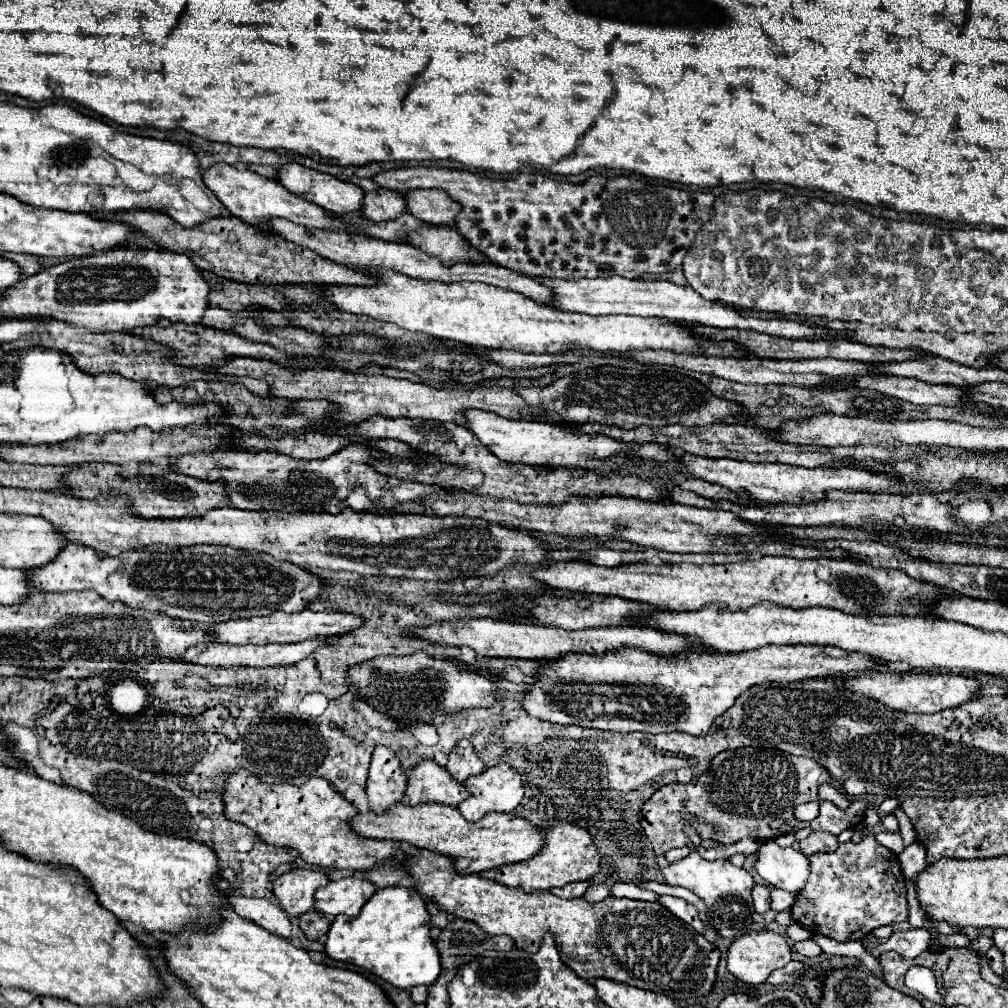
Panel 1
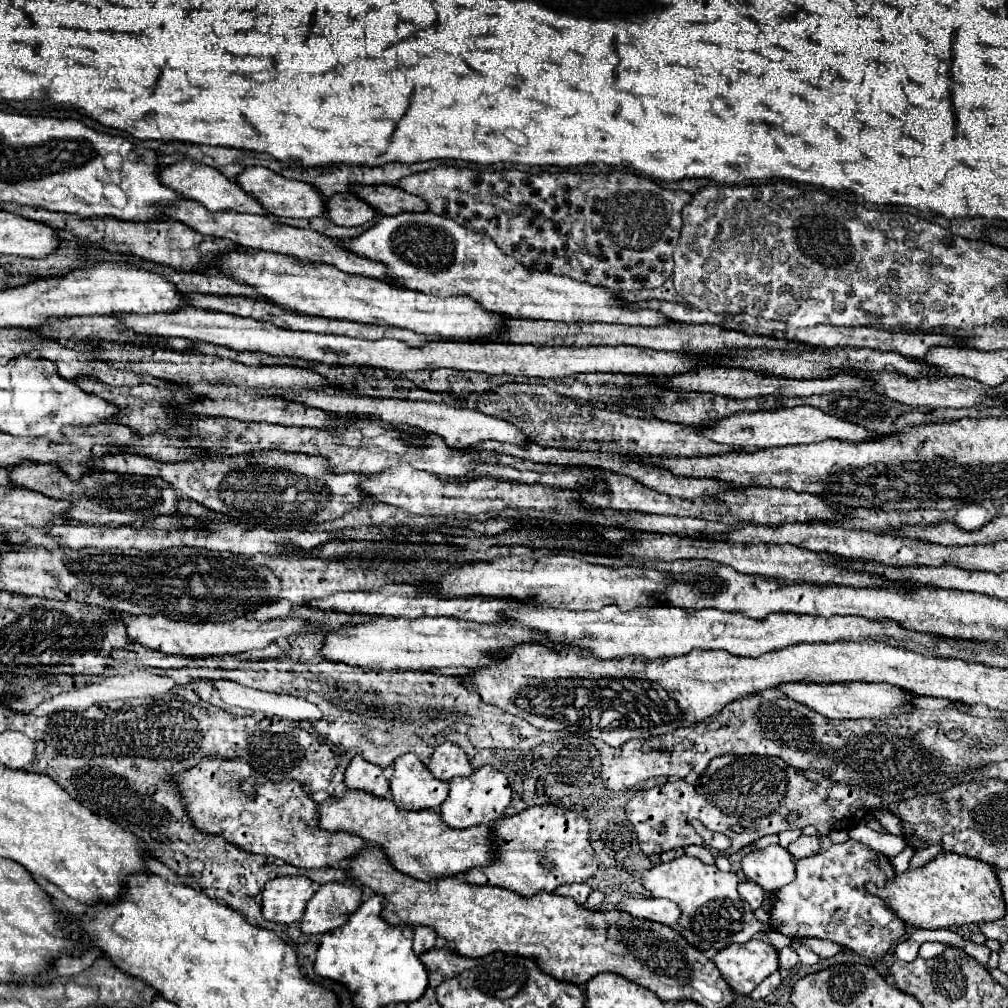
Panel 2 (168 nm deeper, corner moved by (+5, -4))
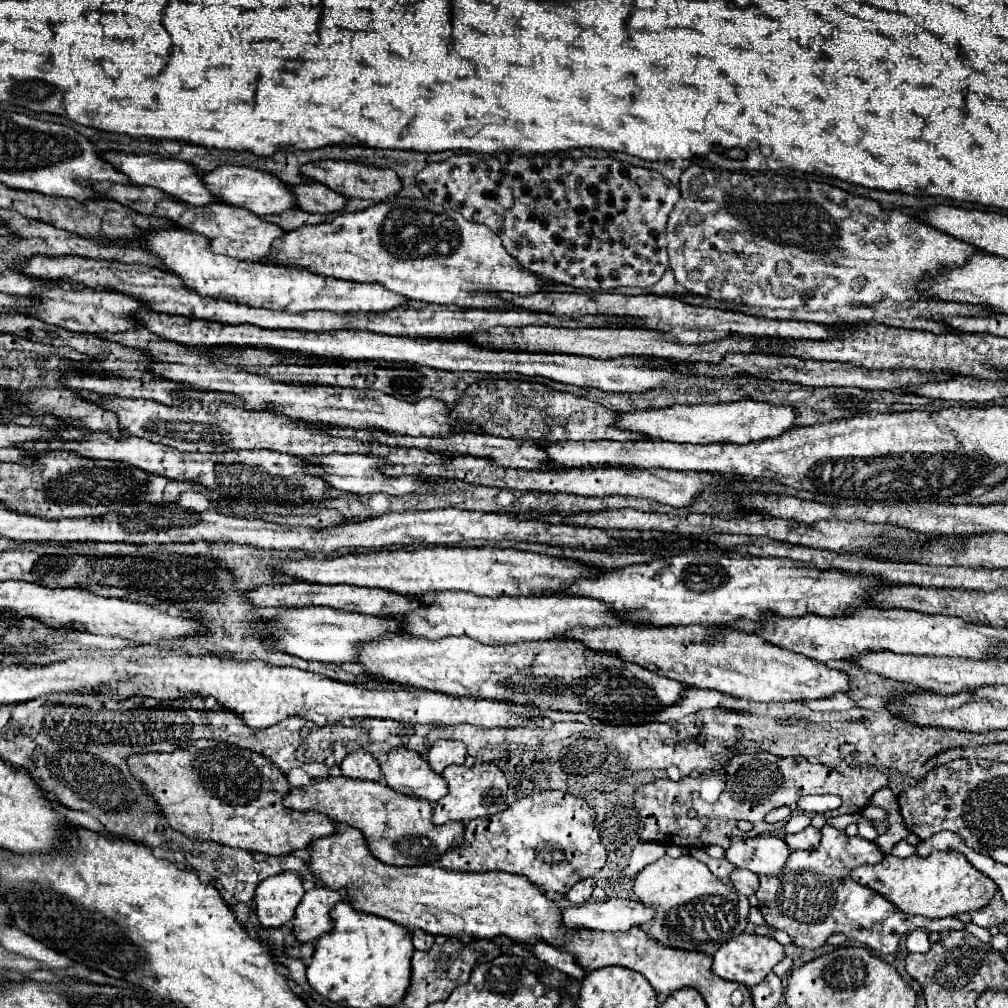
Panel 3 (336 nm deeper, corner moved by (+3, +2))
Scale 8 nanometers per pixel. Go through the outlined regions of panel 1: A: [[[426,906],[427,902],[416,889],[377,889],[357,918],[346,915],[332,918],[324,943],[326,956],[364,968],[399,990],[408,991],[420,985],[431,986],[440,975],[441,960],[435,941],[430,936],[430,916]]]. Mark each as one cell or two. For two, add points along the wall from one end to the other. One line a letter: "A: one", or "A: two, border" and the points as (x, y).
A: one

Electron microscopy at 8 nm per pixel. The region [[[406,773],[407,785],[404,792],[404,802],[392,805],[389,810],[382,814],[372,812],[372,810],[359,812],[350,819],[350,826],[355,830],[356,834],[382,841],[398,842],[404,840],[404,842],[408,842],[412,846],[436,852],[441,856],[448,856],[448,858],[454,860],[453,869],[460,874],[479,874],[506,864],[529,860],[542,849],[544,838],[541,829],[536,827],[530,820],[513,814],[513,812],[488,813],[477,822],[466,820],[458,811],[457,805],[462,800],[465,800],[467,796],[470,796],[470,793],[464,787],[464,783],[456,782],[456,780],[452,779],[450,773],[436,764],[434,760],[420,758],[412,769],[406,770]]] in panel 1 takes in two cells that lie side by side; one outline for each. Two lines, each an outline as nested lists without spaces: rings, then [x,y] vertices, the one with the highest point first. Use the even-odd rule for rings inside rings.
[[[420,758],[406,773],[404,802],[409,806],[437,803],[457,807],[462,800],[470,796],[464,783],[452,779],[450,773],[434,760]]]
[[[401,802],[392,805],[389,810],[382,814],[372,812],[372,810],[359,812],[350,819],[350,826],[355,830],[356,834],[360,834],[366,838],[397,842],[404,840],[404,842],[408,842],[412,846],[436,852],[436,854],[440,854],[441,856],[448,856],[448,858],[454,860],[453,869],[460,874],[479,874],[486,872],[486,870],[492,870],[492,868],[505,866],[506,864],[529,860],[529,858],[538,854],[544,845],[541,829],[536,827],[530,820],[513,814],[513,812],[488,813],[480,818],[480,820],[477,820],[477,822],[470,822],[460,814],[457,807],[437,803],[409,806],[407,802]]]

